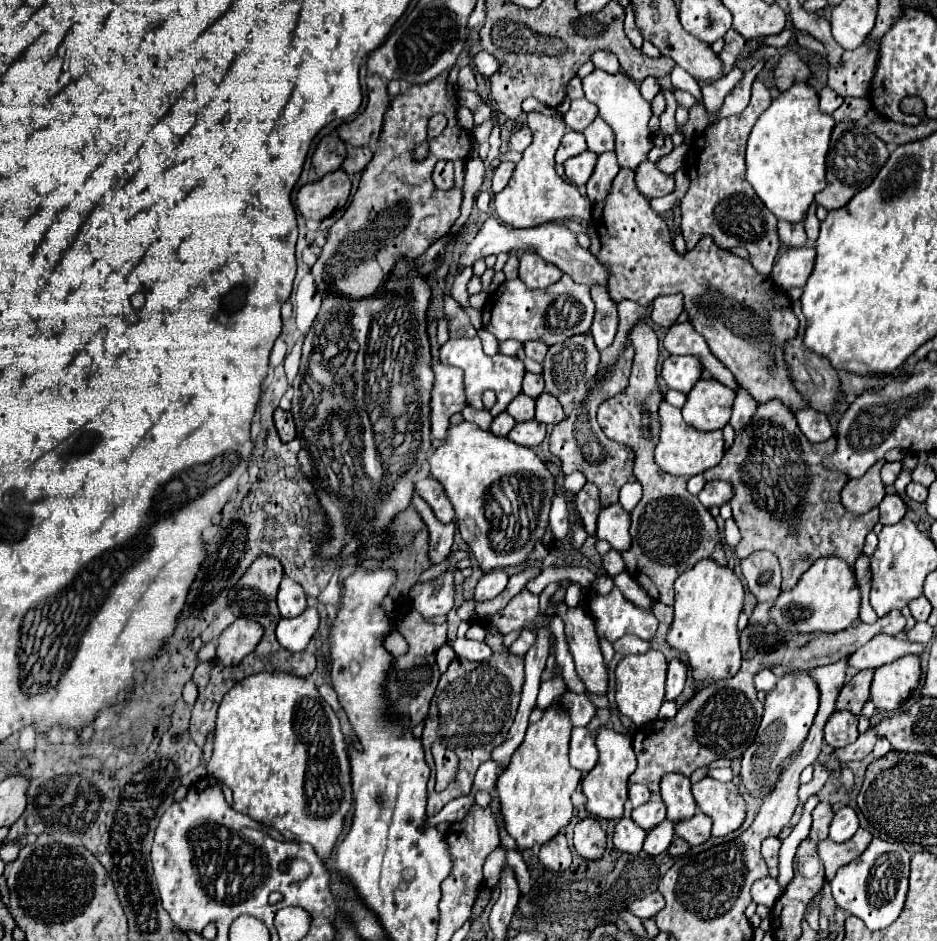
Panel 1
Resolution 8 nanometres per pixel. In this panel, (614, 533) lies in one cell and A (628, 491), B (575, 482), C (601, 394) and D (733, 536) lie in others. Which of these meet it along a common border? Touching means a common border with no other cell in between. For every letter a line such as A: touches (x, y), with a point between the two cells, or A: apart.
A: touches (623, 507)
B: apart
C: touches (610, 504)
D: apart

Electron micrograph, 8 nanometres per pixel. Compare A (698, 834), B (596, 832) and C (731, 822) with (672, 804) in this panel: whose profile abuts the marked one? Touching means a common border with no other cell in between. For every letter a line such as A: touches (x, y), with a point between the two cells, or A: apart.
A: touches (687, 818)
B: apart
C: touches (693, 797)

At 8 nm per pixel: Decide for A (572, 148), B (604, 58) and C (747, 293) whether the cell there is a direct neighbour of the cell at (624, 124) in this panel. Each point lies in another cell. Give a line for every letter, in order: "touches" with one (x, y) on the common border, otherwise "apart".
A: apart
B: touches (607, 71)
C: touches (628, 168)

